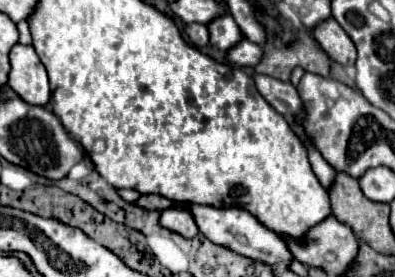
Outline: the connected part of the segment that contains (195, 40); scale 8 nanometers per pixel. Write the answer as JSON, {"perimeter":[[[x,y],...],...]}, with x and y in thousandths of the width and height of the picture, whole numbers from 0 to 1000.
{"perimeter":[[[478,83],[473,97],[468,97],[468,119],[473,119],[473,134],[484,141],[484,155],[489,162],[499,162],[499,170],[519,170],[524,155],[529,155],[529,105],[524,105],[524,90],[509,90],[509,83]]]}

